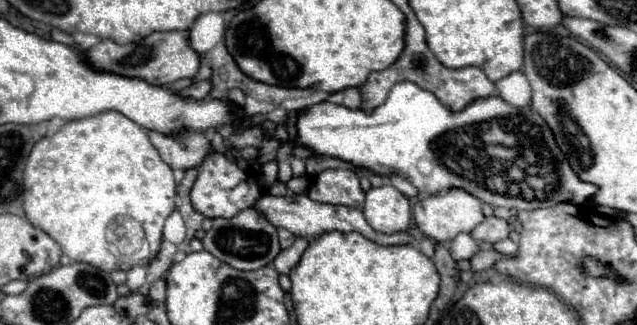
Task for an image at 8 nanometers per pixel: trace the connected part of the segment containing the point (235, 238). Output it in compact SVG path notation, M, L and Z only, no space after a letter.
M244 209L238 215L230 219L212 219L212 227L206 231L206 237L202 239L202 245L206 251L210 251L214 257L222 259L234 269L242 271L256 271L266 265L272 265L276 255L282 251L278 245L278 235L276 227L266 221L264 215L258 211Z

